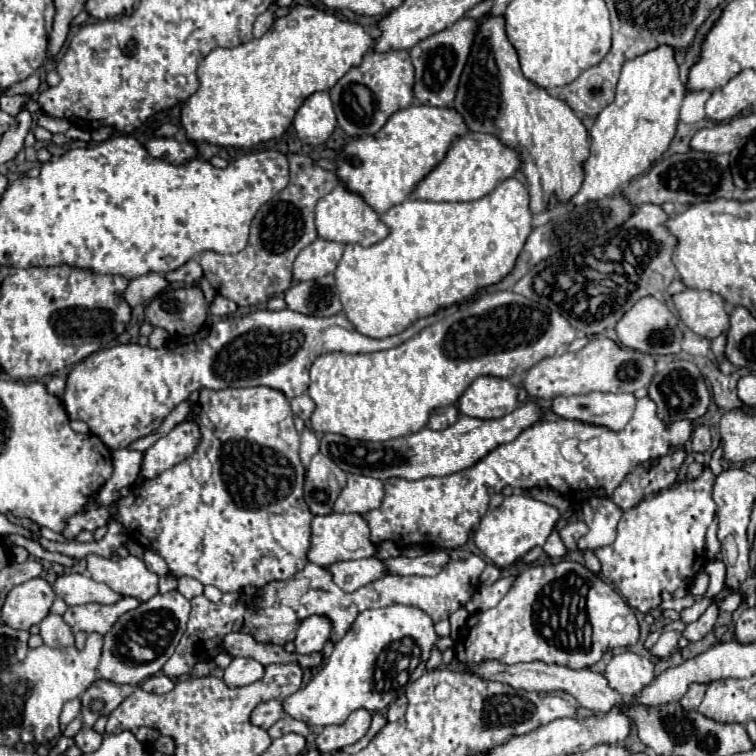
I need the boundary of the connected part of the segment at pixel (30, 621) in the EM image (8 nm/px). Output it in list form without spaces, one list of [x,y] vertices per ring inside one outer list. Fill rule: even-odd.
[[[42,577],[30,579],[10,591],[2,609],[2,619],[12,629],[28,631],[50,613],[54,597],[48,581]]]

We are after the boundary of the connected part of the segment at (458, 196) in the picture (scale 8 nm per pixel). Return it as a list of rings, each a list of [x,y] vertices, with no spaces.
[[[466,133],[452,143],[446,159],[418,183],[410,197],[426,201],[476,201],[490,195],[500,181],[514,177],[520,169],[520,155],[512,147],[504,145],[496,135]]]

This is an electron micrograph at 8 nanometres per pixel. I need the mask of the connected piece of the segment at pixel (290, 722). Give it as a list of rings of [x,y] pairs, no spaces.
[[[284,715],[278,723],[274,723],[274,727],[268,729],[268,735],[274,739],[274,737],[280,737],[280,735],[286,735],[286,733],[298,733],[302,737],[308,737],[312,733],[312,727],[306,725],[304,721],[298,721],[290,715]]]

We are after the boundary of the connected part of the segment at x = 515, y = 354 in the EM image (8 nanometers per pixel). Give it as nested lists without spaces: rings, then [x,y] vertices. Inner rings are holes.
[[[514,291],[486,293],[464,309],[458,309],[428,325],[422,333],[416,333],[398,347],[378,353],[350,355],[332,351],[318,355],[310,367],[308,389],[308,395],[316,403],[310,417],[312,429],[316,433],[338,433],[356,441],[388,441],[410,435],[426,427],[432,409],[454,405],[476,377],[492,375],[510,379],[514,375],[522,375],[544,357],[552,357],[560,347],[570,345],[574,339],[574,327],[560,313],[544,309],[544,305]]]

